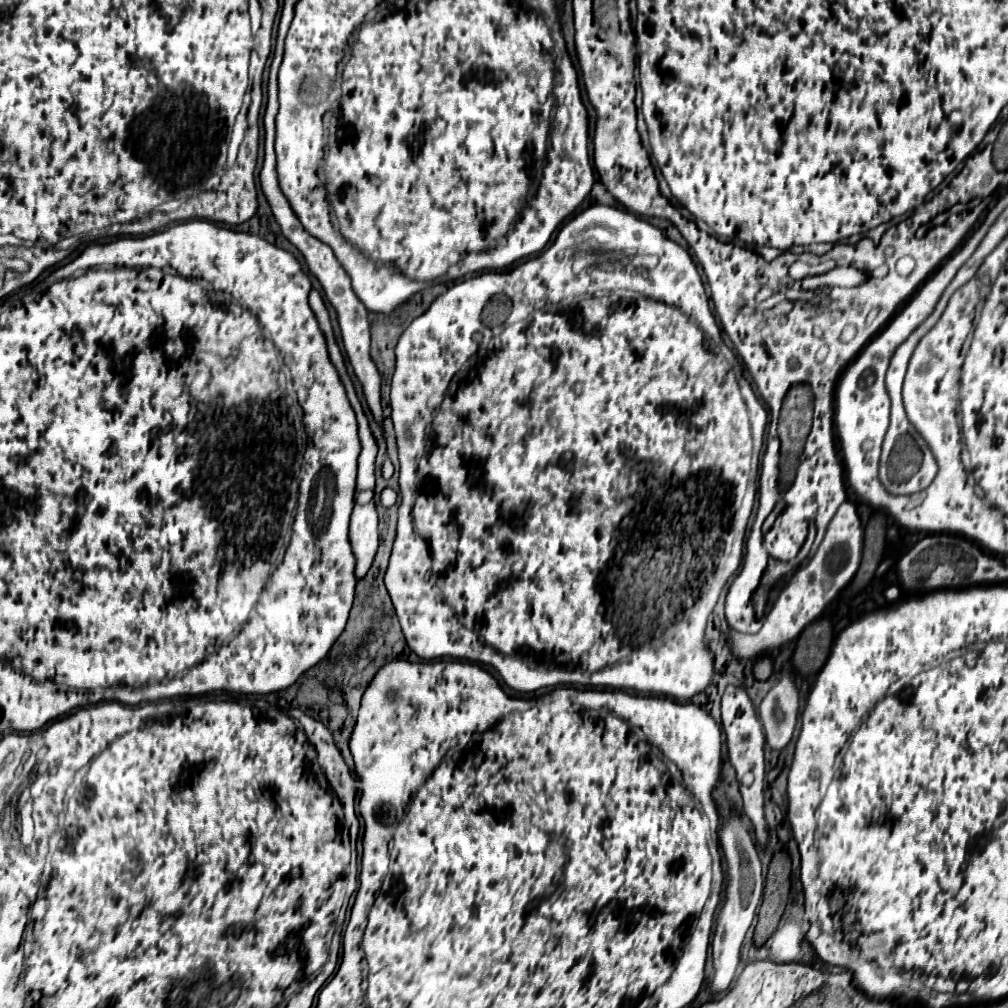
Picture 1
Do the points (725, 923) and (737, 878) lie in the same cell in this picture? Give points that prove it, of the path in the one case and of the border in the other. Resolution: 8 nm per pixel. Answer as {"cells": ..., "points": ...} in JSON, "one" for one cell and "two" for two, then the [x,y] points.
{"cells":"one","points":[[736,896]]}

